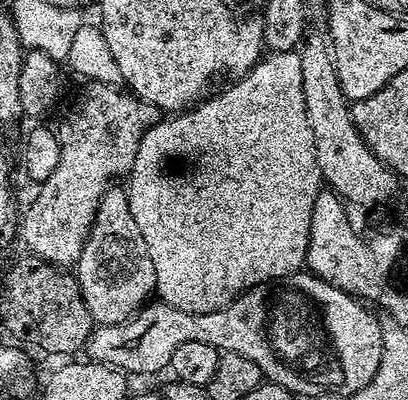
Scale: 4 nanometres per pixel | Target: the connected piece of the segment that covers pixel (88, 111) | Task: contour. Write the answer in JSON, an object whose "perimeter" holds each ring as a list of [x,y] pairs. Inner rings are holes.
{"perimeter":[[[90,82],[89,87],[77,99],[77,104],[65,115],[55,130],[59,137],[59,166],[55,173],[47,177],[36,188],[37,196],[33,204],[25,211],[25,220],[21,223],[21,235],[25,238],[28,254],[37,255],[43,261],[54,263],[62,269],[76,264],[79,253],[93,228],[93,222],[99,209],[99,201],[108,193],[109,188],[118,182],[120,177],[128,176],[135,165],[139,143],[146,129],[153,126],[159,118],[156,107],[138,99],[136,95],[120,86],[112,87],[106,83]]]}

